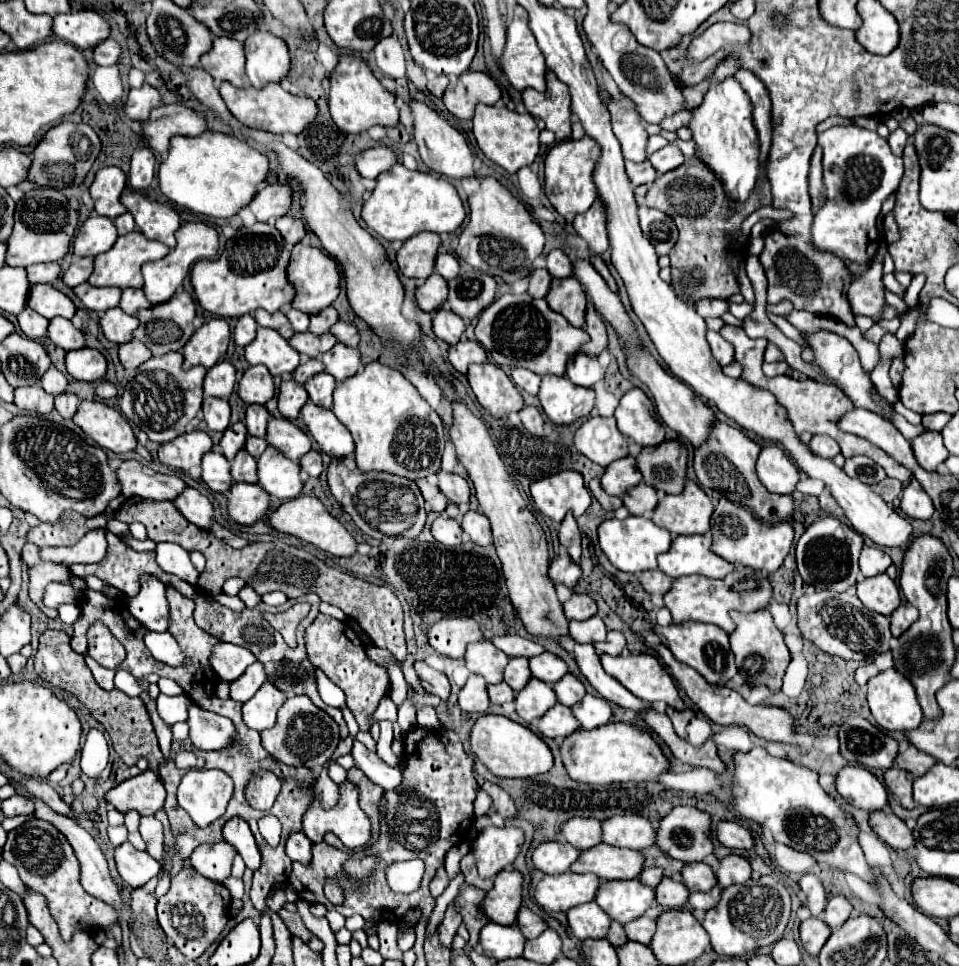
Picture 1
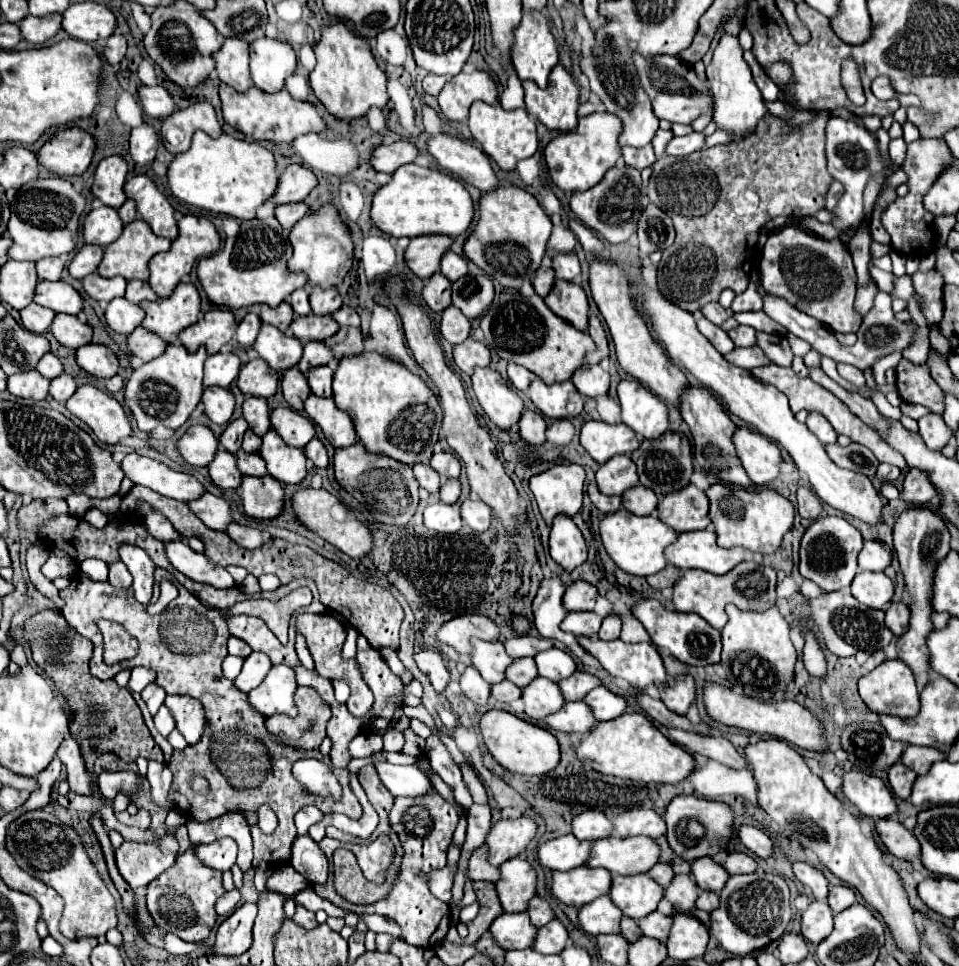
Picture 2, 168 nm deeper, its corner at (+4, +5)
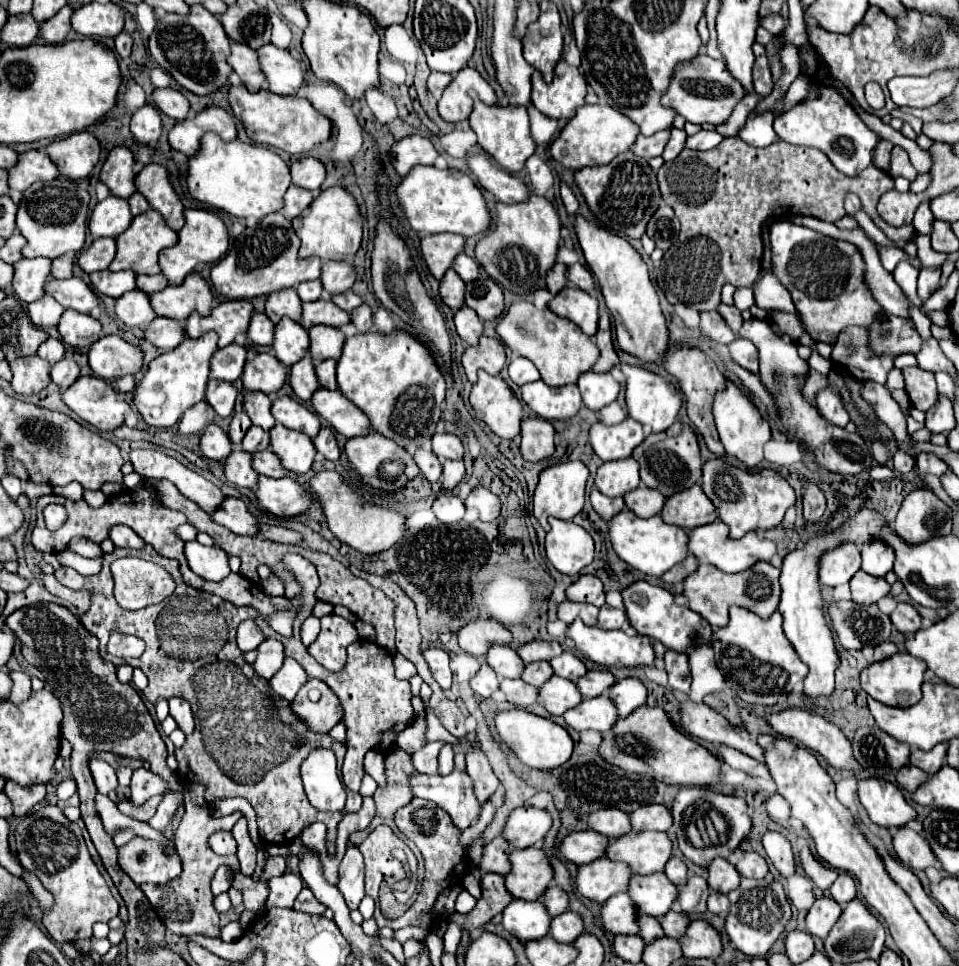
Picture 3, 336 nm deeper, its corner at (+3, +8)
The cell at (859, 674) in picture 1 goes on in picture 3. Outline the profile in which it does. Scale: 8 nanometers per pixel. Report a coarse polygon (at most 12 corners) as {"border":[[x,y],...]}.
{"border":[[881,642],[875,648],[875,660],[885,660],[897,652],[891,642]]}

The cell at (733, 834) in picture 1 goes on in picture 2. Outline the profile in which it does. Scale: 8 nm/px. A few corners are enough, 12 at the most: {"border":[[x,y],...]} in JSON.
{"border":[[750,825],[738,827],[738,837],[758,857],[770,857],[772,841]]}

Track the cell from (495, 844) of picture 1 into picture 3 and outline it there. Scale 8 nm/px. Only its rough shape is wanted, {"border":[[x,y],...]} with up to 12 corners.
{"border":[[515,808],[503,836],[515,848],[541,844],[553,820],[547,810]]}

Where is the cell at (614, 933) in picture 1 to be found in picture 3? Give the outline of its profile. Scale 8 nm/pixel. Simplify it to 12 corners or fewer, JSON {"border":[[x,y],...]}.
{"border":[[639,916],[639,936],[647,944],[665,936],[659,920]]}

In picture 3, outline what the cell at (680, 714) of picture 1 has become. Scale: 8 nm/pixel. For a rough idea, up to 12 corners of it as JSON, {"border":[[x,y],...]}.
{"border":[[667,650],[669,688],[689,694],[687,654]]}

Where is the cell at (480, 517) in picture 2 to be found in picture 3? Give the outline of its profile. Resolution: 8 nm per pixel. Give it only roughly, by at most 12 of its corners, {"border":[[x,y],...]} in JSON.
{"border":[[477,486],[465,500],[479,510],[479,520],[493,522],[501,512],[501,500]]}

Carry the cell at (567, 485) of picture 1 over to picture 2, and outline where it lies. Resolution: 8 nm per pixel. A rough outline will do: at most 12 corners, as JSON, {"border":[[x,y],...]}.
{"border":[[554,465],[530,479],[550,525],[582,507],[584,469]]}

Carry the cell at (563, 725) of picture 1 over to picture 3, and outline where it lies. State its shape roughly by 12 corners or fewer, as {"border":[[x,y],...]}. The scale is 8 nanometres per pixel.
{"border":[[583,700],[563,718],[571,728],[607,732],[617,724],[615,702]]}

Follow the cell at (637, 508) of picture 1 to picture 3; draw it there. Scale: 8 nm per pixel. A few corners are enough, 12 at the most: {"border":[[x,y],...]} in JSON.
{"border":[[659,490],[627,492],[627,508],[641,518],[657,516],[665,504]]}

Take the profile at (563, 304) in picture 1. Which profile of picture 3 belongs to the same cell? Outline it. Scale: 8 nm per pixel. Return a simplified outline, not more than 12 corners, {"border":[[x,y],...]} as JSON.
{"border":[[563,288],[549,302],[551,312],[595,336],[599,320],[595,298]]}

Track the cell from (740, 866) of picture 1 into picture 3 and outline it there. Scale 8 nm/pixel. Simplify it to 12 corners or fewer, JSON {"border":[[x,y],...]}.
{"border":[[747,852],[735,868],[743,878],[765,878],[765,858]]}

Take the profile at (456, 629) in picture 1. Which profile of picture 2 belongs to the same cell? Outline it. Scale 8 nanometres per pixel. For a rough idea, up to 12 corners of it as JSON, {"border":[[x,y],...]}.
{"border":[[462,615],[436,633],[440,643],[470,653],[472,637],[494,641],[498,627],[484,615]]}

